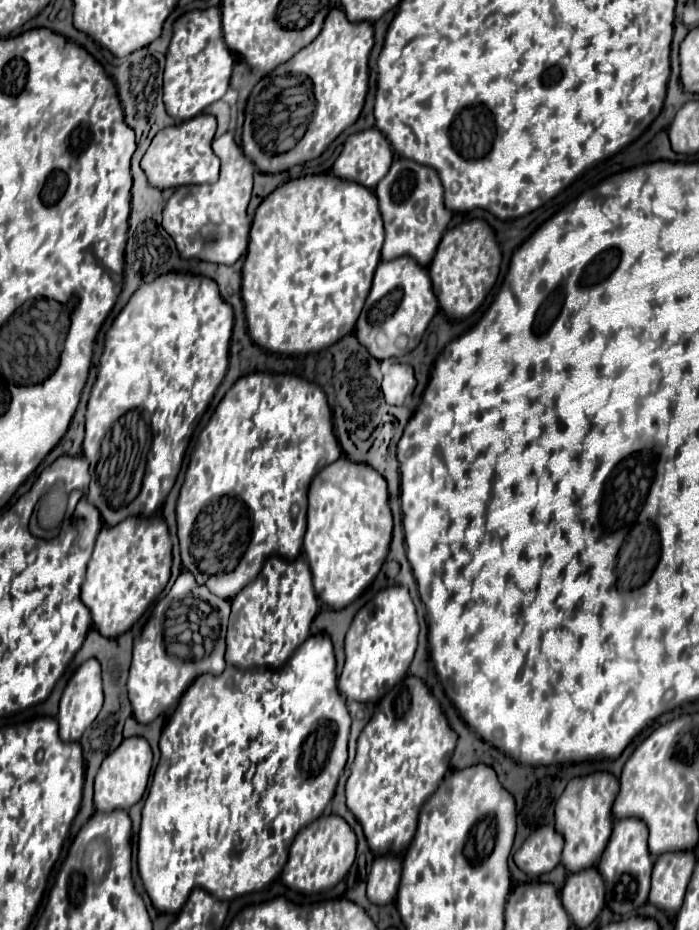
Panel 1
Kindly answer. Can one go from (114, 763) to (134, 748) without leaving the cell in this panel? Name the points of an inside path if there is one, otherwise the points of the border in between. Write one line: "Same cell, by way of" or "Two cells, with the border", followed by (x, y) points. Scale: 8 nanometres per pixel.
Same cell, by way of (122, 753)

